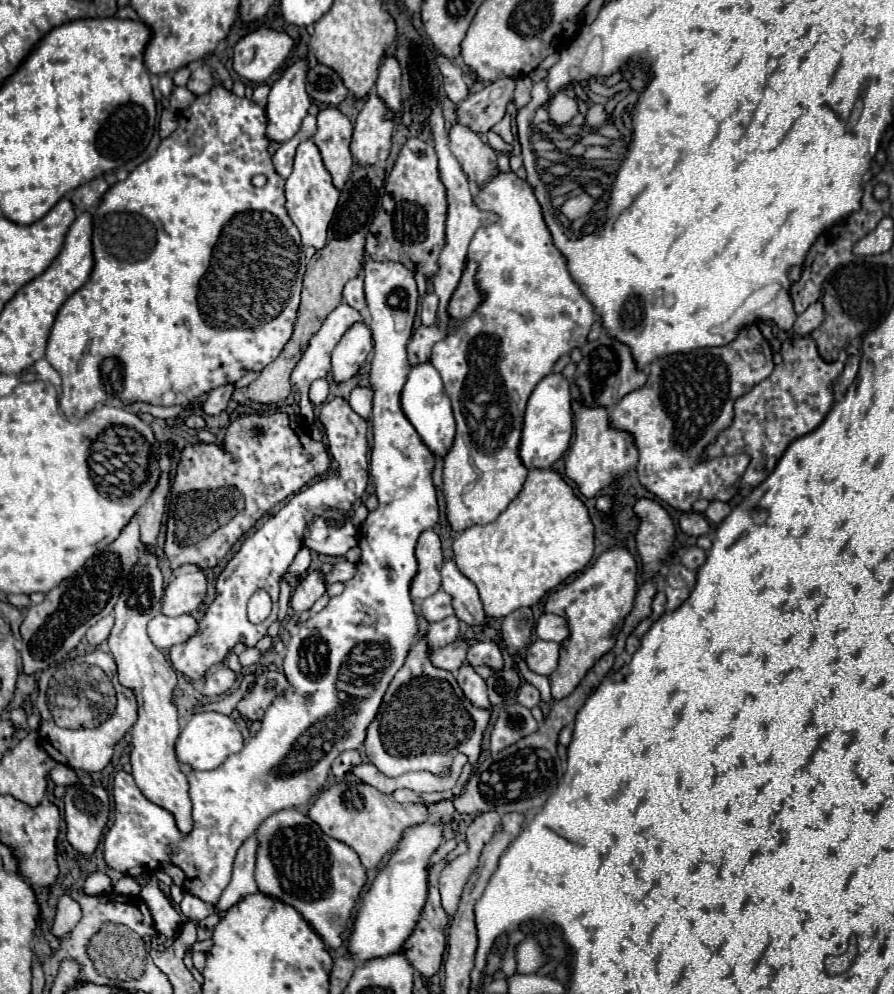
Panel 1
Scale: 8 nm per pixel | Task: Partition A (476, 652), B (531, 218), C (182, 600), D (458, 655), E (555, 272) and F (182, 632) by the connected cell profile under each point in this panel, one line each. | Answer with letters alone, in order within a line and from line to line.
A
B E
C
D
F

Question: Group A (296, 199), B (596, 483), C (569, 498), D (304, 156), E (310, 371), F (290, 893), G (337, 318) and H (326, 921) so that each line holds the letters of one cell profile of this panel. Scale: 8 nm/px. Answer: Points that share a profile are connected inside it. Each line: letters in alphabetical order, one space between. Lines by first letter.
A D
B
C
E G
F H

